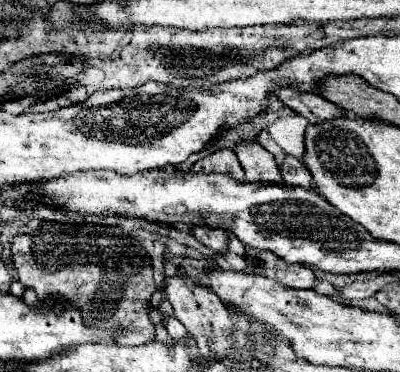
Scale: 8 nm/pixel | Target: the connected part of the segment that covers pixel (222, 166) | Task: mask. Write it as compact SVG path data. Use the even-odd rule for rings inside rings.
M217 150L193 164L195 172L223 172L235 182L243 182L243 168L233 150Z

